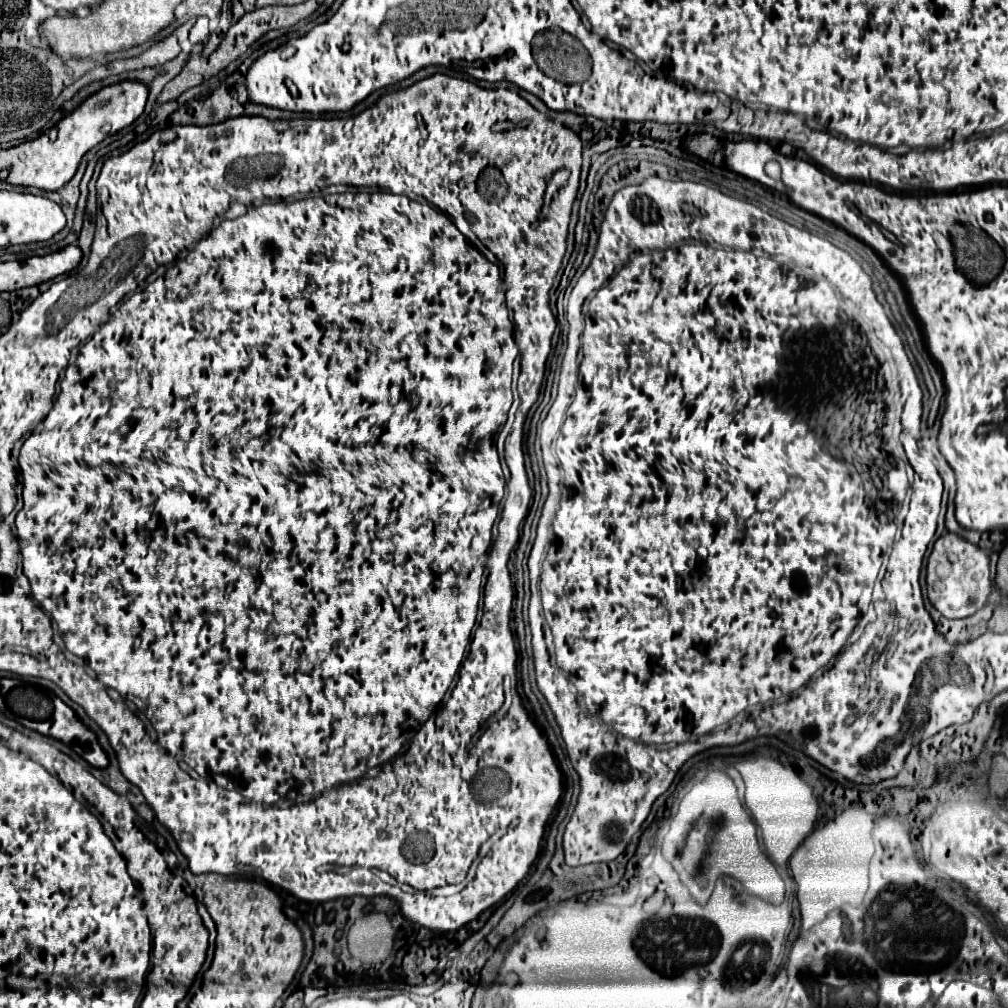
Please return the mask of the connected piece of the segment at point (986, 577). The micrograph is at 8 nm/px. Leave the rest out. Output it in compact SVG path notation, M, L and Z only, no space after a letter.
M944 532L940 540L936 540L932 554L928 558L928 576L926 576L928 598L936 610L946 618L966 618L980 610L992 592L992 576L990 576L990 556L978 544L964 540L954 532Z

